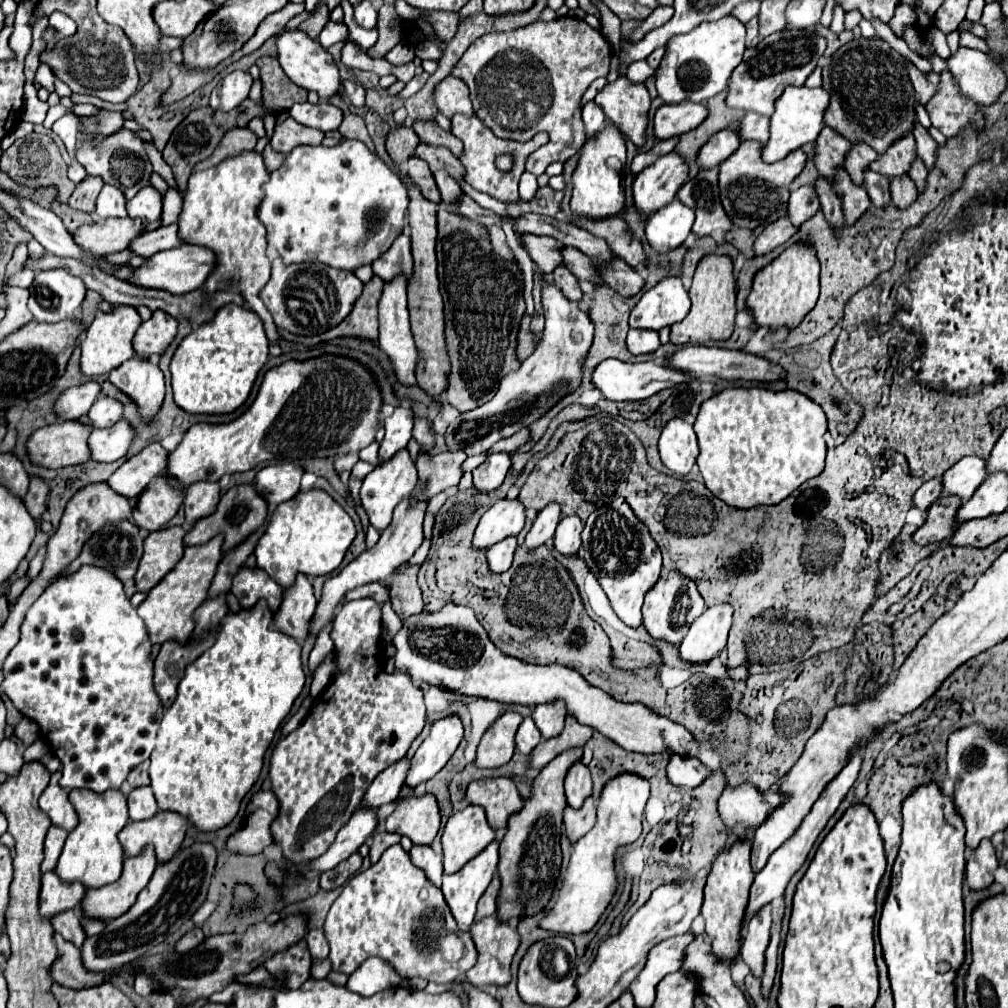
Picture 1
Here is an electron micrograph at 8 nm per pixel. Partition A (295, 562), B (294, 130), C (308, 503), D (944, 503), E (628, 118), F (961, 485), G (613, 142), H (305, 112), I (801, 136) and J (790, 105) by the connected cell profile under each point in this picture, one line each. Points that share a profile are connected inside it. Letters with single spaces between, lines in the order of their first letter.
A C
B
D
E
F
G
H
I J

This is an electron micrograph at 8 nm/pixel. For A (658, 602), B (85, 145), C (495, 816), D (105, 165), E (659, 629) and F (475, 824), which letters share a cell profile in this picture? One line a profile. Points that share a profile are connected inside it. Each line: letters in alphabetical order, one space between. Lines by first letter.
A E
B D
C
F

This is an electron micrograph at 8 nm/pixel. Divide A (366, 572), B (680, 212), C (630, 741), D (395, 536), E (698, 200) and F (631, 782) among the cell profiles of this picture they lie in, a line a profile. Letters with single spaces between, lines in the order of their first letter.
A D
B
C
E
F

